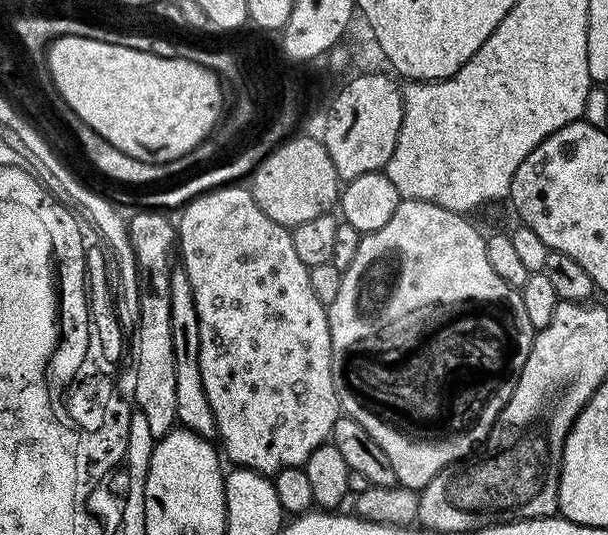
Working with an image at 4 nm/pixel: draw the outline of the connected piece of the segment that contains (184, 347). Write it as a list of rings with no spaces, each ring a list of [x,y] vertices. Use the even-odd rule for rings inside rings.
[[[174,267],[169,270],[170,306],[172,307],[172,351],[176,354],[176,417],[177,424],[192,430],[196,435],[207,439],[217,438],[218,428],[208,407],[208,395],[204,395],[204,383],[200,379],[200,315],[196,315],[196,295],[192,295],[192,283],[188,283],[185,269]]]

